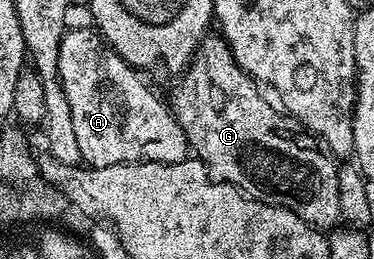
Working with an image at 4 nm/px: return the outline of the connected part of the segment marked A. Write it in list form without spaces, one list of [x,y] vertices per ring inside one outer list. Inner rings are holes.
[[[76,27],[68,29],[61,37],[60,52],[58,53],[58,73],[61,79],[62,89],[65,91],[66,101],[70,105],[70,114],[73,117],[74,132],[78,139],[78,148],[81,150],[81,157],[89,168],[109,167],[110,165],[118,165],[119,163],[180,163],[183,159],[189,158],[190,148],[188,138],[184,136],[184,131],[180,127],[175,115],[172,114],[169,104],[164,103],[143,83],[141,72],[137,68],[131,67],[121,55],[117,55],[111,50],[103,38],[95,30],[87,31],[84,27]]]

